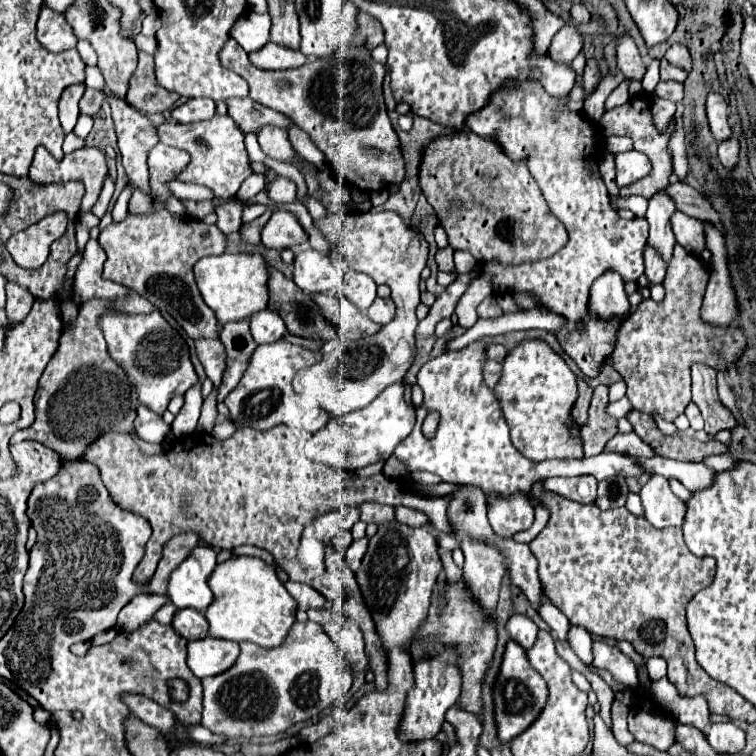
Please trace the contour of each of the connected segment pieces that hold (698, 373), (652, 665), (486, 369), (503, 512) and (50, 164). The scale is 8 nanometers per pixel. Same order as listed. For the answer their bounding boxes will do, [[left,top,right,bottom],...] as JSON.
[[691,362,737,436],[647,656,667,680],[483,358,501,388],[487,494,535,538],[29,146,107,212]]

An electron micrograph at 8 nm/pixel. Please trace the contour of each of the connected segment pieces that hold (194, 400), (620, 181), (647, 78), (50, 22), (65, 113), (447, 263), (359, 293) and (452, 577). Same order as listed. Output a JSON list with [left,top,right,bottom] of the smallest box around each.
[[171,382,203,438],[615,150,651,186],[641,58,660,95],[37,8,78,54],[59,84,85,134],[435,246,455,272],[343,272,377,310],[441,554,462,583]]

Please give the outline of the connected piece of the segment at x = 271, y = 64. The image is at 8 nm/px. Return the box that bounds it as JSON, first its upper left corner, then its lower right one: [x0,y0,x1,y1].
[249,42,307,70]

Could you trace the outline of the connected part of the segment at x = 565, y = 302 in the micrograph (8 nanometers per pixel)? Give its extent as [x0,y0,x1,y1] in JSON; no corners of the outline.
[465,78,647,376]

